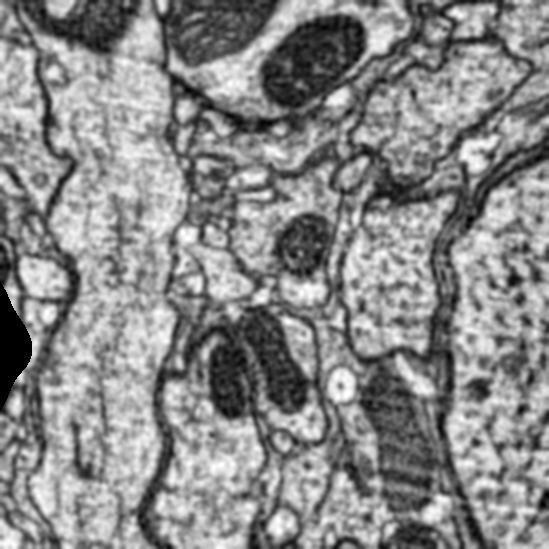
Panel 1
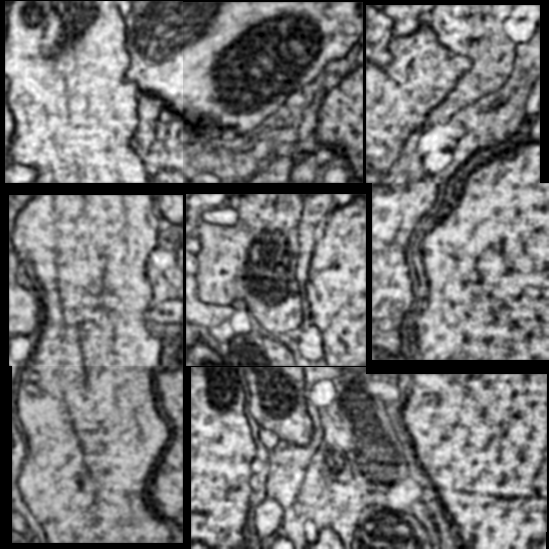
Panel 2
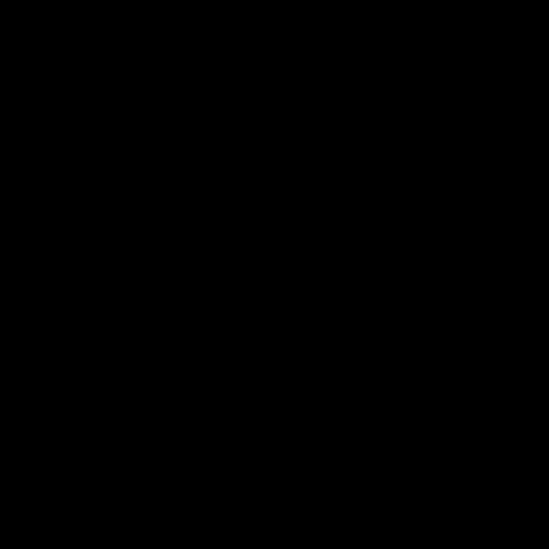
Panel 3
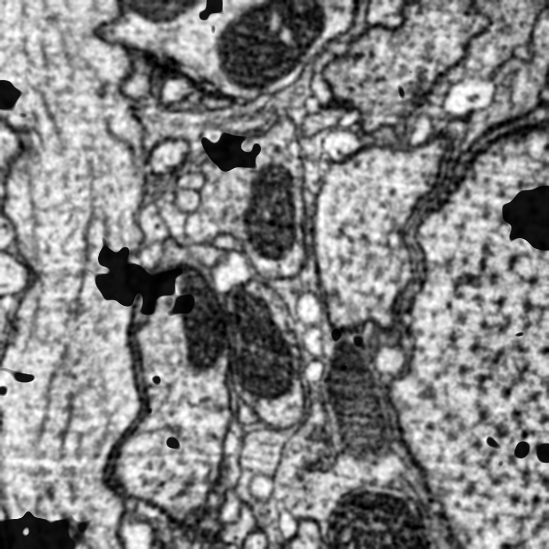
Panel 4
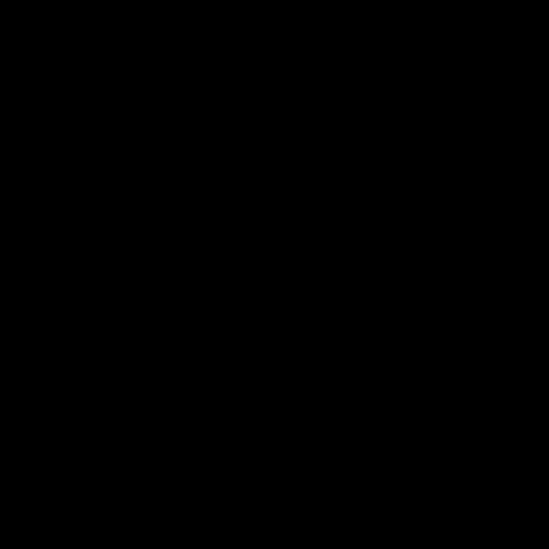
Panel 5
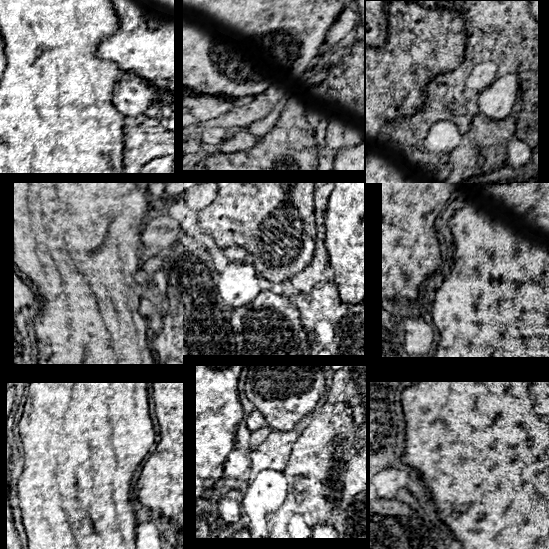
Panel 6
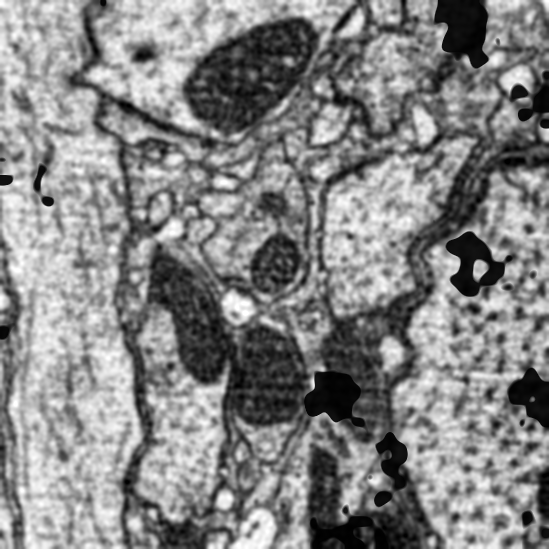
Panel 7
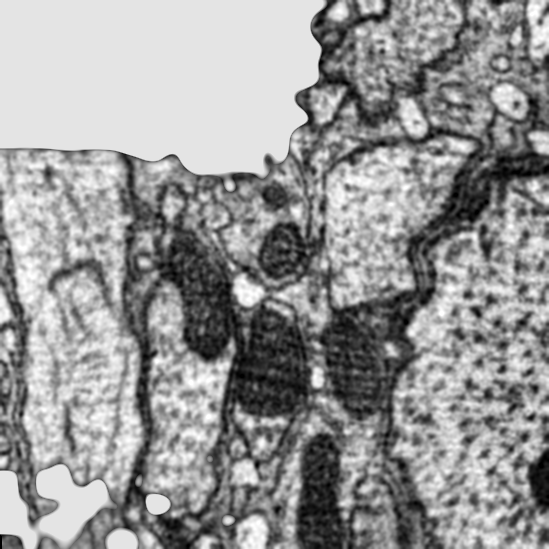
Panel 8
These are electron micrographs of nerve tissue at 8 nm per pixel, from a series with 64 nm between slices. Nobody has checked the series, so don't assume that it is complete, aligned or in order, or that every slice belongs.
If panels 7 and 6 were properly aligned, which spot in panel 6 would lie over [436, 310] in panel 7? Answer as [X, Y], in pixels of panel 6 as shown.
[458, 286]

